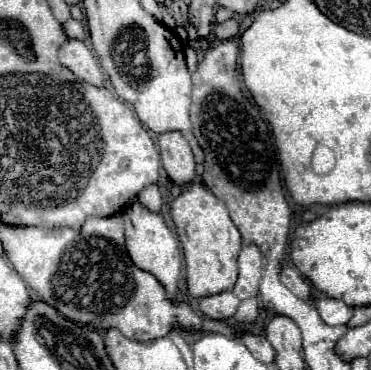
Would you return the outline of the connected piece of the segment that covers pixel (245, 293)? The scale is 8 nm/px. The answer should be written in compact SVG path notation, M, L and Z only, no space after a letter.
M244 245L238 255L238 283L232 293L238 299L248 299L258 293L258 281L262 273L260 249L256 245Z

